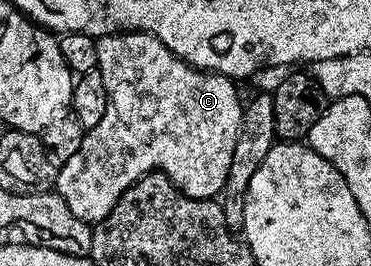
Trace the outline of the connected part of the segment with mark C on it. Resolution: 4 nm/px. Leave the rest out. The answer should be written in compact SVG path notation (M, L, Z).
M143 32L106 34L103 38L96 39L96 47L98 48L96 69L102 72L102 80L106 83L106 92L108 93L106 116L102 116L102 120L98 120L98 124L85 133L82 148L78 148L78 152L74 152L74 156L63 159L62 165L56 171L55 193L60 194L62 200L66 200L66 204L76 216L89 224L101 222L112 211L114 204L118 204L118 200L122 196L122 192L126 192L126 188L133 186L143 174L153 172L165 174L186 196L215 199L223 191L226 184L226 176L230 172L230 159L234 157L234 144L238 144L238 132L242 128L244 107L242 98L236 95L237 83L233 79L227 78L225 74L214 74L206 70L198 70L191 63L184 62L166 42L154 34Z

